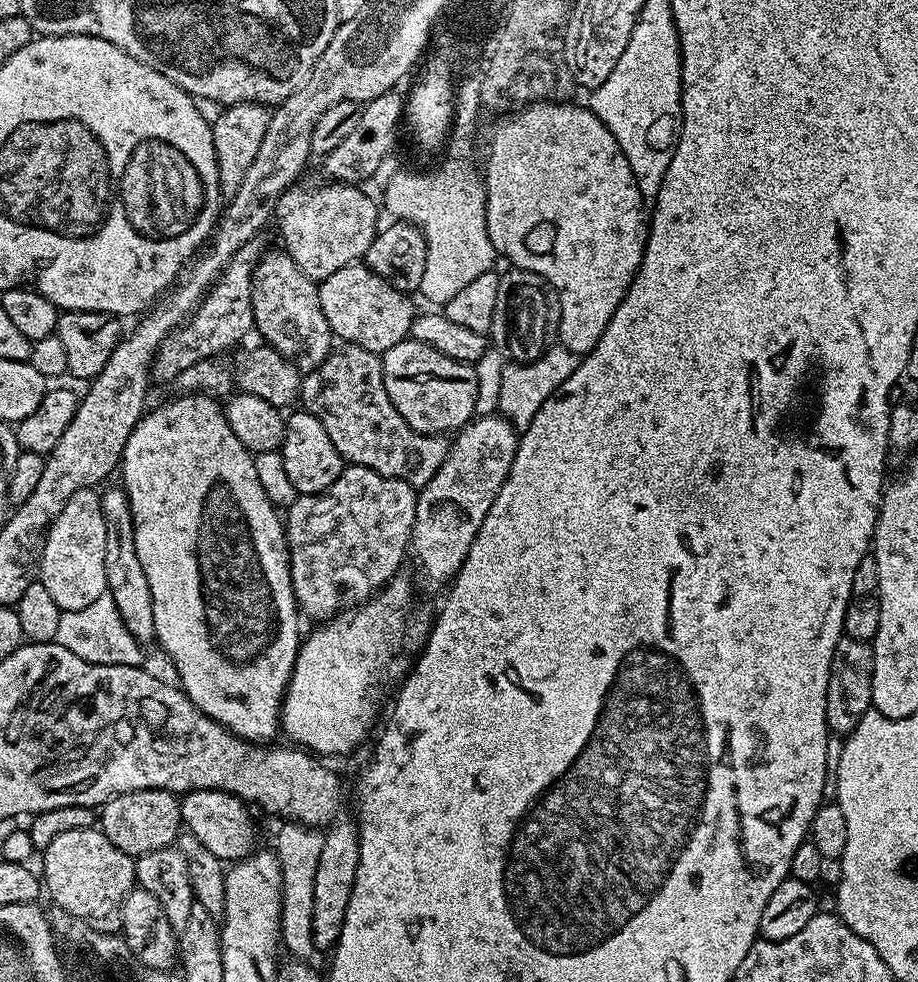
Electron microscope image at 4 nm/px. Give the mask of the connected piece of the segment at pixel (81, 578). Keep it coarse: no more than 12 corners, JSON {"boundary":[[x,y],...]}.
{"boundary":[[95,487],[54,518],[39,583],[61,612],[108,591]]}

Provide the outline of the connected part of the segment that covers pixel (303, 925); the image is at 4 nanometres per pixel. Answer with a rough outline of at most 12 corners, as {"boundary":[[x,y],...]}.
{"boundary":[[281,823],[280,939],[304,962],[312,941],[314,870],[324,832]]}

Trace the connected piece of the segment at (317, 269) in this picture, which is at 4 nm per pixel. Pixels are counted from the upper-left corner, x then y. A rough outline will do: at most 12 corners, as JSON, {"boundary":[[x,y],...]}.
{"boundary":[[343,182],[287,188],[283,251],[317,282],[363,261],[375,202]]}

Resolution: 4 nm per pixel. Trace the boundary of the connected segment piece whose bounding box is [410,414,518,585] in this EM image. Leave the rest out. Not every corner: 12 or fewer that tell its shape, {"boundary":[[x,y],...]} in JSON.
{"boundary":[[499,414],[455,433],[419,489],[410,556],[447,585],[516,457]]}

